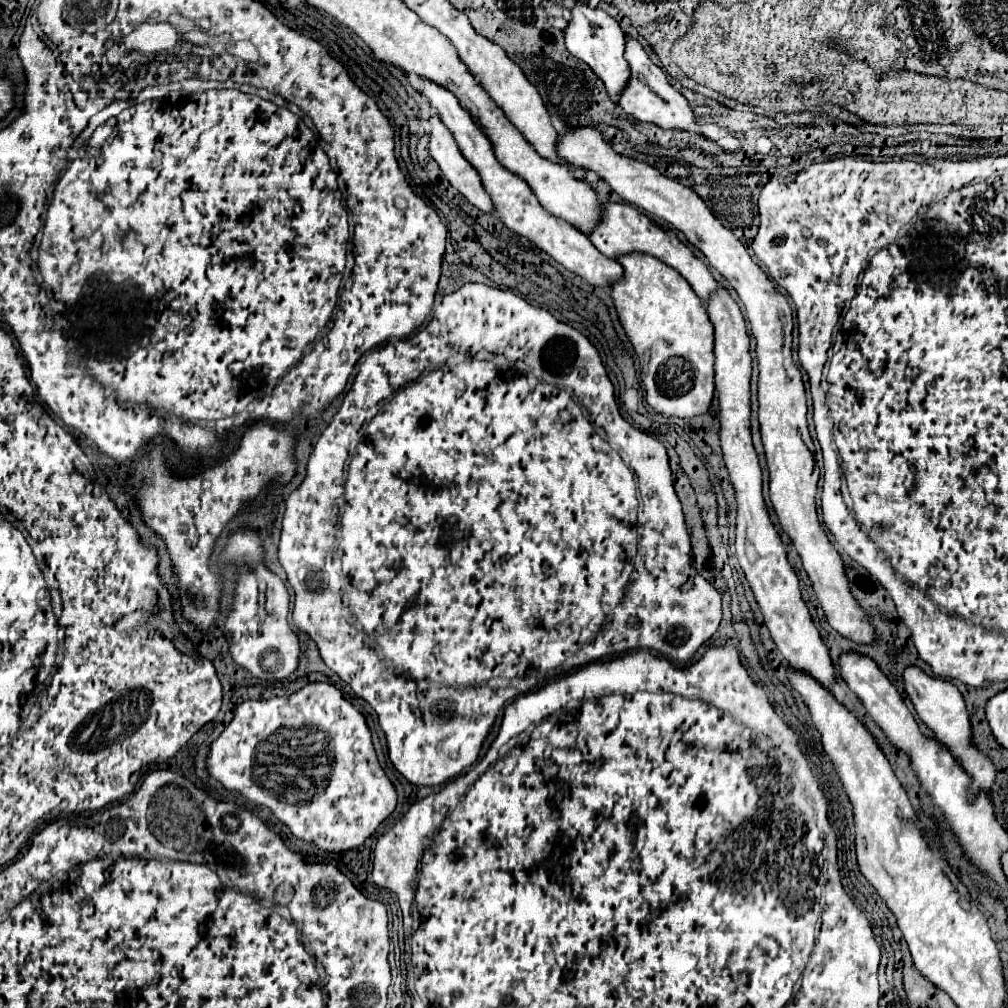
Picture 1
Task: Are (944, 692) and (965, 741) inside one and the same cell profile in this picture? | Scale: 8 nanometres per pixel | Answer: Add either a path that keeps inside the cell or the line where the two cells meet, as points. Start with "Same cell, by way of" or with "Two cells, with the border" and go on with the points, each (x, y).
Same cell, by way of (941, 720)

